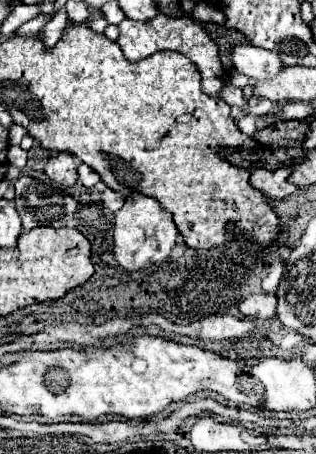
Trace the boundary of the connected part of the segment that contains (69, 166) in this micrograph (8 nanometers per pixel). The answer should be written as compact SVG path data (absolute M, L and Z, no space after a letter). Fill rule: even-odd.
M60 152L56 158L50 158L44 172L46 176L56 182L58 186L74 186L76 180L78 180L78 174L76 174L76 168L78 168L78 162L72 154L66 154L66 152Z

